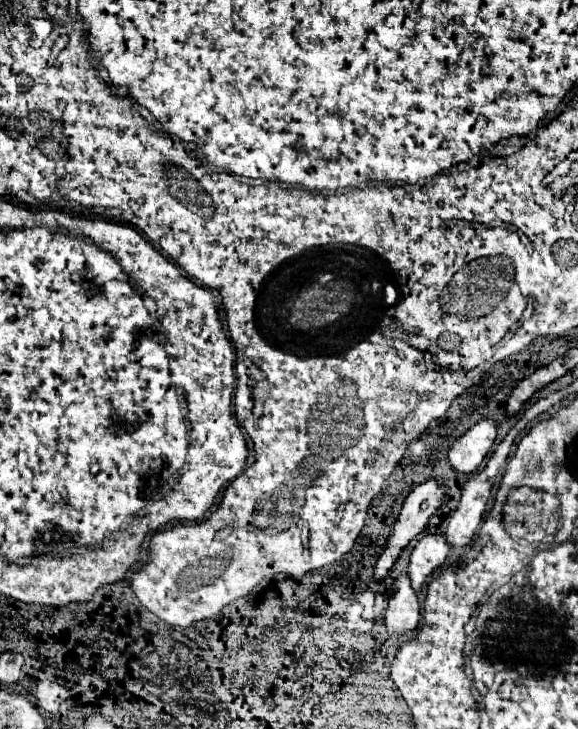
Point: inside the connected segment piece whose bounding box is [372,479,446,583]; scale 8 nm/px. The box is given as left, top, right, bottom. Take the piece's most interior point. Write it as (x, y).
(423, 502)

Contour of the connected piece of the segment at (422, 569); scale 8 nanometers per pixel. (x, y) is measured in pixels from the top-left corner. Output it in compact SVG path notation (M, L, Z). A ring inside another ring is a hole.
M426 535L414 545L408 565L408 577L416 593L422 589L424 581L446 561L448 551L450 547L444 535Z

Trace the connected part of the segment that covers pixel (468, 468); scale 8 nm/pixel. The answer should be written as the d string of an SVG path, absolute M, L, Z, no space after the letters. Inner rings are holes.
M492 419L478 421L468 433L464 433L464 437L454 441L448 453L450 467L460 475L474 473L484 461L486 453L490 451L494 439L496 439L496 423Z

